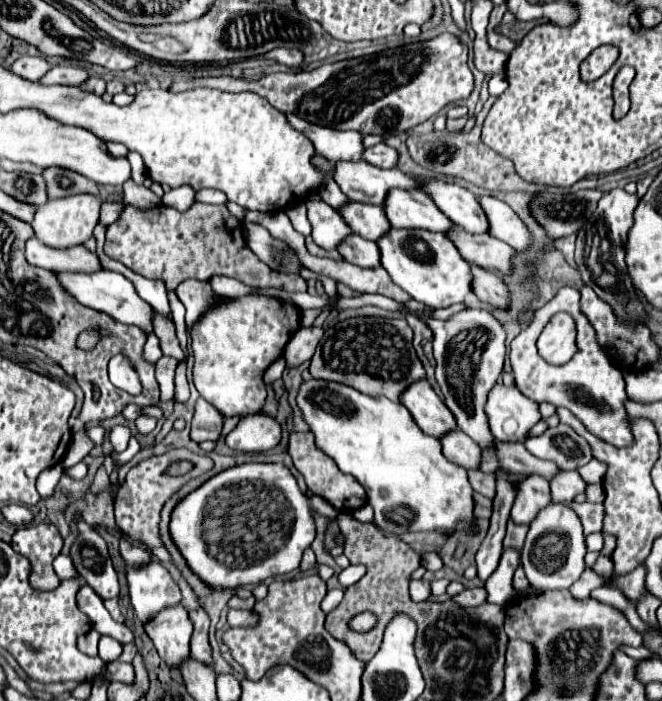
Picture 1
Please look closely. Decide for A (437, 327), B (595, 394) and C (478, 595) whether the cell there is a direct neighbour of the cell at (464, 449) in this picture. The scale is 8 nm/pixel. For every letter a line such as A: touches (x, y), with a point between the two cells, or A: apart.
A: touches (470, 437)
B: apart
C: apart

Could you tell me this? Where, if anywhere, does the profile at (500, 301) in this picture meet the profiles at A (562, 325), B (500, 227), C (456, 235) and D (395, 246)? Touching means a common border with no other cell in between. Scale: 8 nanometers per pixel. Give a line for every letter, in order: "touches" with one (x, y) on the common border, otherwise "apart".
A: apart
B: apart
C: touches (486, 269)
D: touches (471, 280)

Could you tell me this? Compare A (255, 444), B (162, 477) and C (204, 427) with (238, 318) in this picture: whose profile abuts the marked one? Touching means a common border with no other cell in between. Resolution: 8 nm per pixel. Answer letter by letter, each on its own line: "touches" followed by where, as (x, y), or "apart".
A: touches (251, 413)
B: apart
C: touches (213, 406)

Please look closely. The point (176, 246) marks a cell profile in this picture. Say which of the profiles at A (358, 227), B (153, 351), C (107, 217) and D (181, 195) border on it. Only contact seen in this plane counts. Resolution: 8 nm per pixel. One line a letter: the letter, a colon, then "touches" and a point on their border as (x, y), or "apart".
A: apart
B: apart
C: touches (117, 217)
D: touches (177, 209)

